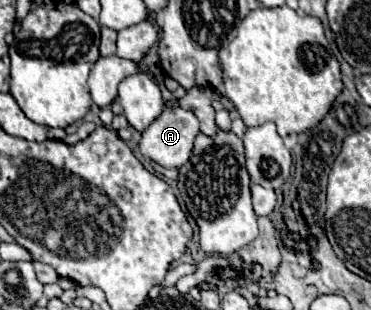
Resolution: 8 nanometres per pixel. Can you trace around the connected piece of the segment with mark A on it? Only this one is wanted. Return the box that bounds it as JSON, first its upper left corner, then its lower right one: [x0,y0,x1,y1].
[140,107,198,169]

